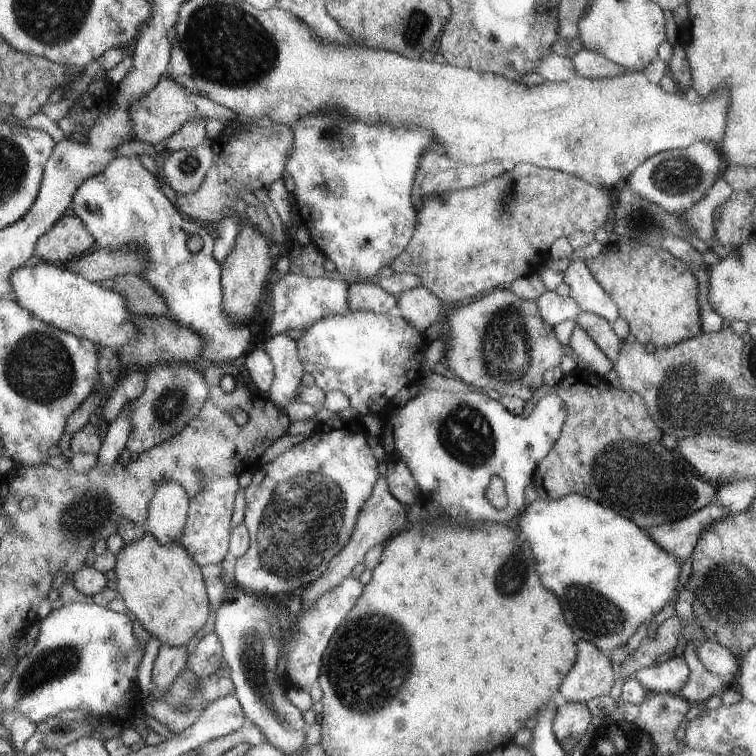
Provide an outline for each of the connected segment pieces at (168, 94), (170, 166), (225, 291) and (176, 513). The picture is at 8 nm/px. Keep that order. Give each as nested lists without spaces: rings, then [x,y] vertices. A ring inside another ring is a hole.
[[[166,76],[161,77],[157,84],[139,100],[135,100],[129,106],[129,126],[131,126],[131,138],[133,141],[143,142],[143,144],[153,144],[158,146],[162,140],[165,140],[171,134],[175,134],[189,120],[223,120],[223,124],[229,120],[237,118],[232,110],[227,110],[224,106],[219,106],[215,102],[211,102],[208,98],[203,98],[200,94],[193,94],[173,80],[169,80]]]
[[[203,140],[199,146],[177,150],[164,158],[160,170],[176,194],[193,194],[203,182],[215,151],[215,142]]]
[[[243,222],[238,230],[233,248],[220,264],[221,310],[237,324],[250,324],[255,306],[261,298],[261,290],[267,286],[267,279],[273,270],[269,257],[268,236],[261,234],[249,222]]]
[[[163,480],[155,486],[144,520],[146,532],[151,534],[159,544],[177,542],[181,536],[188,498],[179,484]]]

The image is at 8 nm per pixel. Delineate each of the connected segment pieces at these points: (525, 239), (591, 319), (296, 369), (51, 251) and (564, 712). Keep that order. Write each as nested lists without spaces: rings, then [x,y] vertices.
[[[517,163],[503,174],[473,188],[427,194],[421,198],[411,238],[388,267],[393,273],[416,276],[423,288],[437,296],[445,307],[467,304],[489,290],[508,286],[521,276],[537,273],[544,263],[549,263],[548,248],[554,240],[575,231],[593,232],[604,226],[609,212],[612,212],[612,203],[611,189],[589,184],[563,171]]]
[[[581,311],[579,314],[575,314],[575,316],[577,316],[577,318],[575,318],[575,324],[591,338],[595,346],[597,346],[610,360],[611,364],[613,364],[615,358],[617,358],[617,352],[619,352],[619,339],[611,330],[611,323],[587,311]]]
[[[279,333],[264,342],[262,349],[271,359],[274,370],[267,397],[277,408],[283,409],[294,401],[303,374],[295,354],[295,340],[291,340],[287,334]]]
[[[63,215],[35,243],[32,255],[39,261],[59,265],[75,260],[94,247],[93,237],[75,215]]]
[[[559,701],[557,704],[551,730],[567,755],[587,730],[590,720],[591,716],[583,702]]]

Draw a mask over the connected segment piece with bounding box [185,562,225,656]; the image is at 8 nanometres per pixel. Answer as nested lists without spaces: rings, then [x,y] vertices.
[[[217,562],[217,564],[205,564],[200,567],[201,579],[205,587],[205,594],[207,595],[209,614],[207,614],[205,626],[187,642],[185,646],[187,656],[193,652],[193,648],[195,648],[202,636],[213,631],[215,611],[220,606],[221,596],[225,591],[223,580],[221,580],[221,566],[219,566],[219,564],[221,564],[221,562]]]

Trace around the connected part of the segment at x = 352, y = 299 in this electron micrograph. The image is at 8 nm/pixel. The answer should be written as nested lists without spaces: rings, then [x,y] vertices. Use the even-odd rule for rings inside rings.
[[[372,280],[358,281],[347,286],[347,308],[373,313],[395,312],[396,296],[391,296]]]

